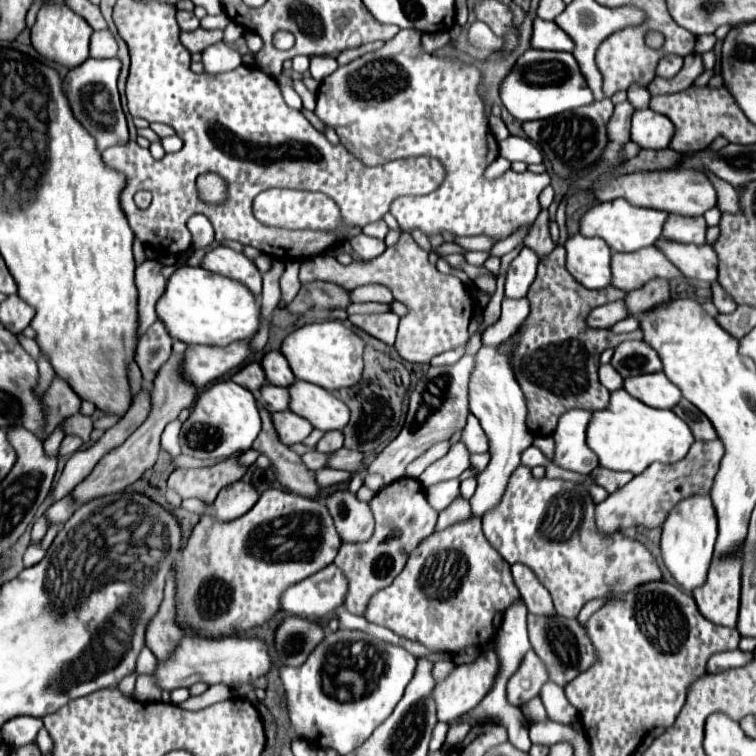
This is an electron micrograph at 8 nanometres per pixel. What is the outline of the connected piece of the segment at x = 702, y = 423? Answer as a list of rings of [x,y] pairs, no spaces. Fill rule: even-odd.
[[[683,398],[675,406],[675,414],[689,424],[689,428],[697,440],[715,440],[717,438],[717,432],[713,430],[713,424],[709,422],[709,418],[701,410],[697,410],[697,406],[693,406],[689,400]]]

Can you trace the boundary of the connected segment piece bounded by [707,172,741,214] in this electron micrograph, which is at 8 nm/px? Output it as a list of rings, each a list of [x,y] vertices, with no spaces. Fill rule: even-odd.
[[[707,172],[707,176],[709,176],[709,180],[715,184],[715,188],[717,188],[719,210],[725,212],[725,214],[739,214],[739,212],[741,212],[741,202],[739,202],[739,196],[737,196],[735,188],[733,188],[729,182],[719,180],[719,178],[713,176],[711,172]]]

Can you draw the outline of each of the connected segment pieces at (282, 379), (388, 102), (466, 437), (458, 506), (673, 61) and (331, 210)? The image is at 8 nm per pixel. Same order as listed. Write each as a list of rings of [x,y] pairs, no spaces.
[[[277,350],[267,352],[263,356],[261,366],[265,370],[267,380],[271,384],[275,384],[275,386],[291,386],[295,382],[295,376],[293,376],[293,372],[291,372],[285,356],[281,352],[277,352]]]
[[[401,30],[393,40],[385,42],[383,48],[363,54],[357,60],[339,66],[331,76],[321,82],[317,94],[315,114],[321,122],[335,128],[341,144],[361,158],[367,166],[385,164],[397,158],[409,156],[431,156],[445,166],[443,184],[427,196],[397,198],[391,204],[391,214],[397,218],[403,232],[421,230],[425,236],[451,232],[455,236],[479,236],[487,234],[497,240],[507,238],[523,224],[535,222],[539,208],[539,194],[549,186],[549,174],[533,174],[508,170],[499,180],[485,180],[483,170],[499,156],[497,140],[487,126],[485,104],[477,94],[479,72],[467,70],[467,84],[457,84],[459,72],[453,58],[437,58],[421,48],[421,34],[415,30]]]
[[[473,414],[467,418],[467,426],[463,428],[461,442],[467,446],[467,450],[471,454],[481,454],[481,452],[489,450],[489,442],[485,438],[485,432],[481,430],[481,424],[477,422],[477,418]]]
[[[457,498],[449,508],[445,508],[443,512],[439,512],[439,520],[435,530],[445,530],[447,526],[453,526],[465,518],[471,518],[471,510],[469,510],[469,502],[465,498]]]
[[[665,56],[657,66],[657,74],[663,76],[663,78],[671,78],[681,70],[681,66],[683,66],[681,56]]]
[[[267,190],[261,192],[253,202],[255,218],[265,226],[283,226],[289,230],[309,228],[309,230],[335,230],[341,224],[341,214],[335,202],[331,202],[321,192],[297,192],[297,190]]]

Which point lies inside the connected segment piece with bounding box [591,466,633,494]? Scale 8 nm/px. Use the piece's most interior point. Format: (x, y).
(610, 480)

